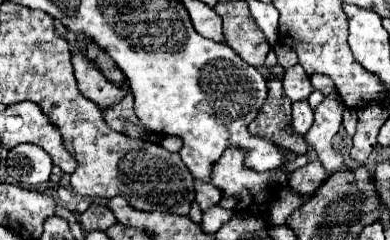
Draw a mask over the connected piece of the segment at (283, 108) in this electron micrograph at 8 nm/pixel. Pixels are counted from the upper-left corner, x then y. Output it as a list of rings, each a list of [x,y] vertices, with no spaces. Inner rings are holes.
[[[269,77],[267,87],[269,87],[269,95],[267,95],[257,119],[251,123],[249,131],[253,135],[271,139],[275,145],[281,145],[283,149],[289,149],[295,155],[305,155],[307,143],[291,127],[291,99],[283,93],[281,79]]]

